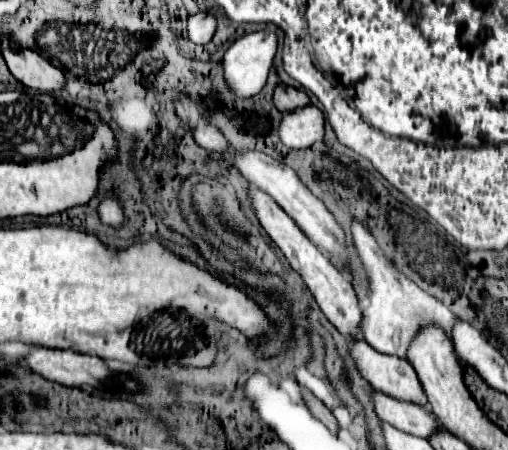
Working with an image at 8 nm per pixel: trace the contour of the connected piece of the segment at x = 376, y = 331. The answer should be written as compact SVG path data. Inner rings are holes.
M356 218L350 220L350 234L352 234L352 244L358 252L358 258L362 260L362 266L368 276L368 306L362 310L362 322L360 322L362 338L374 350L378 350L382 354L406 358L406 348L422 324L436 322L450 336L450 326L454 324L454 314L442 302L438 302L434 296L426 294L420 286L416 286L394 264L394 260L390 260L382 252L382 248L378 246L378 242L370 234L370 230Z

